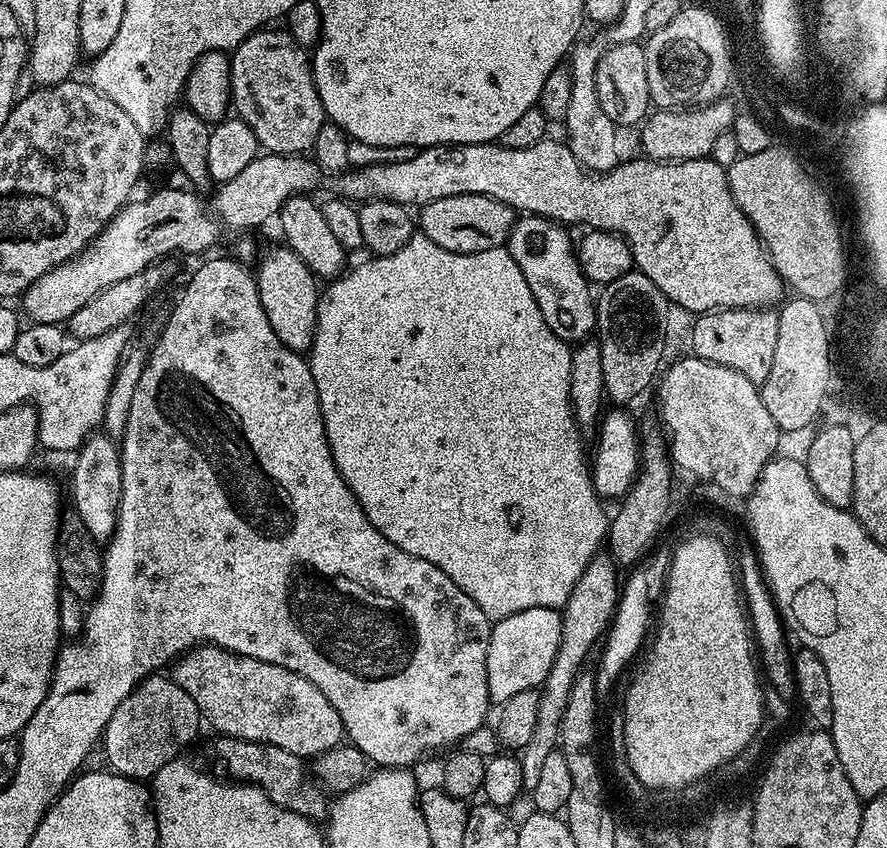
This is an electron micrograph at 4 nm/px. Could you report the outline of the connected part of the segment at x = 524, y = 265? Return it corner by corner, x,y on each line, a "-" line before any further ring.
524,214
512,225
506,247
514,262
518,262
522,274
526,274
530,294
534,294
534,302
538,302
538,310
542,310
546,326
550,326
560,340
579,342
596,332
596,300
590,281
580,269
574,240
568,237
568,232
567,227
555,220

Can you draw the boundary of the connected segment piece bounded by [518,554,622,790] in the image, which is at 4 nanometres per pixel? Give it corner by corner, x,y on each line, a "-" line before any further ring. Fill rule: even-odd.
607,554
593,556
560,612
562,642
558,642
558,654
554,654
550,672
546,674
539,689
540,705
534,734
518,756
525,789
530,790
538,786
538,778
542,775
542,762
551,752
557,751
562,714
566,710
566,702
570,698
570,690
574,686
576,675
585,667
584,659
591,654
592,647
597,643
596,648
601,643
602,637
611,625
612,617
616,615
616,606
622,591
621,581
619,579
616,581
616,572
618,573
618,565
611,556

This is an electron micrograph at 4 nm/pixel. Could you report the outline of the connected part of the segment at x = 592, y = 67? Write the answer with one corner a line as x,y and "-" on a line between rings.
577,43
570,53
568,73
572,79
570,86
570,107
566,109
566,118
562,128
568,137
568,149
578,158
585,170
594,173
609,172
621,163
620,144
616,141
618,125
606,118
606,110
602,110
602,102
598,102
598,86
596,85
596,67
600,61
601,45

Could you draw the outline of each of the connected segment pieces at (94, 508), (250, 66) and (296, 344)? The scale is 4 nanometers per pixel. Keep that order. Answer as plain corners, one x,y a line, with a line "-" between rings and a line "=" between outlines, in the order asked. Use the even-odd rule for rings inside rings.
93,434
80,445
75,453
76,465
72,468
72,504
71,507
82,518
83,525
96,542
107,542
116,532
116,523
120,513
122,498
122,466
117,443
105,434
=
261,30
247,36
238,47
234,49
230,56
232,66
232,98
231,107
236,108
235,115
246,122
246,126
250,126
250,130
254,130
254,138
260,143
261,149
265,153
275,154
277,156
298,156
301,154
311,153
314,146
314,138
318,138
318,130
322,130
322,126
326,122
324,115
324,107
322,106
322,98
318,98
318,90
314,86
314,78
312,77
312,62
309,53
301,48
298,44
290,42
289,37
283,31
268,32
272,30
=
287,246
279,247
266,253
264,261
262,256
260,269
255,269
258,294
274,334
278,334
290,350
304,354
311,349
312,339
316,336
316,307
320,301
320,292
316,288
318,280
296,252
290,251

